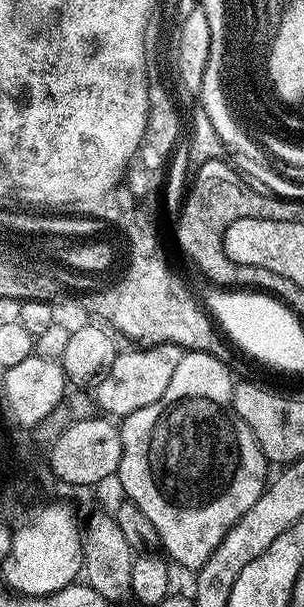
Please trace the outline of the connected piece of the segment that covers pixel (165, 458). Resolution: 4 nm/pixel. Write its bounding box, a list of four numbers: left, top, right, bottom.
[116,351,271,572]

